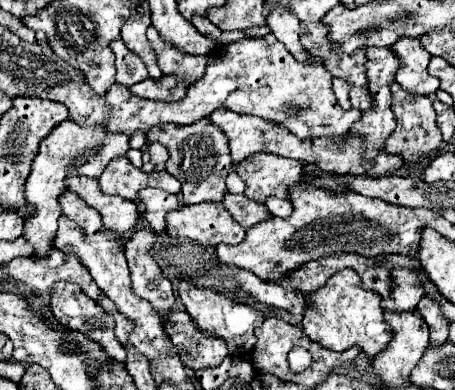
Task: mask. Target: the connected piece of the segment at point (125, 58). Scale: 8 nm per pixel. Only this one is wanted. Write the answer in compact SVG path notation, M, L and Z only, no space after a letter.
M116 40L110 44L112 52L116 54L116 82L130 86L136 84L140 80L144 80L148 76L144 62L140 60L140 56L136 56L134 52L130 52L122 40Z

